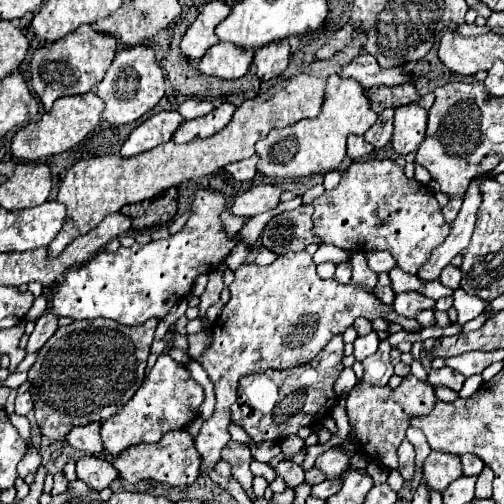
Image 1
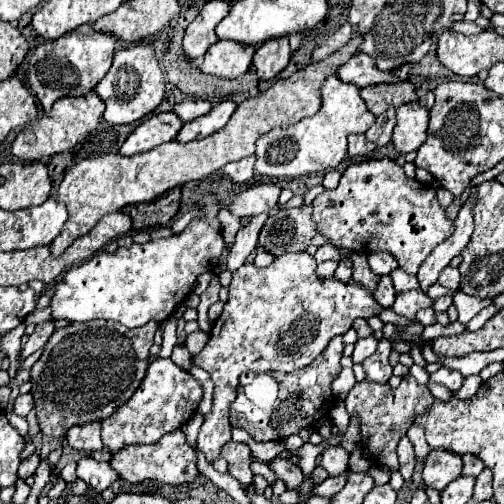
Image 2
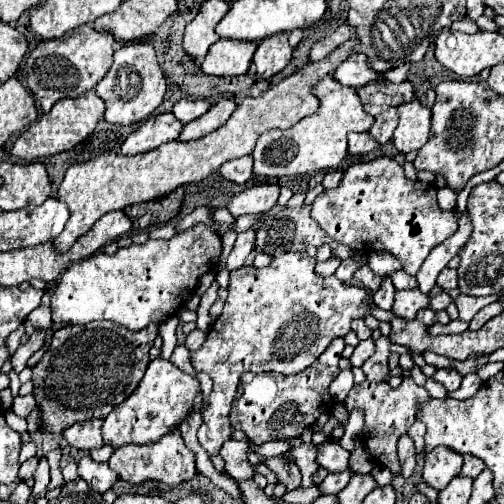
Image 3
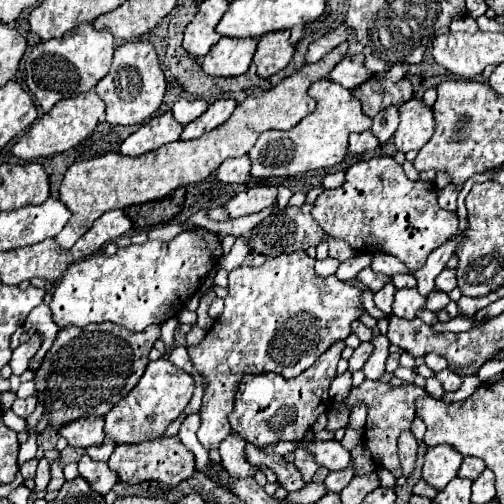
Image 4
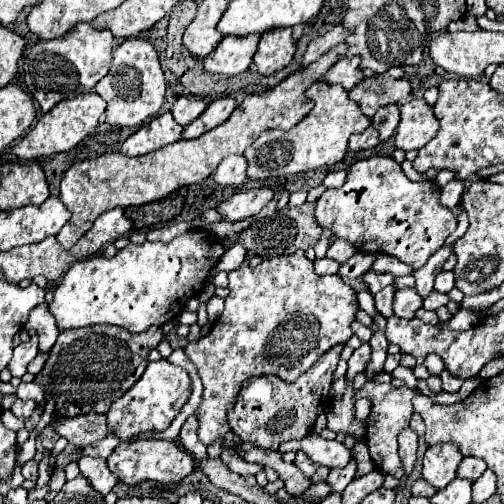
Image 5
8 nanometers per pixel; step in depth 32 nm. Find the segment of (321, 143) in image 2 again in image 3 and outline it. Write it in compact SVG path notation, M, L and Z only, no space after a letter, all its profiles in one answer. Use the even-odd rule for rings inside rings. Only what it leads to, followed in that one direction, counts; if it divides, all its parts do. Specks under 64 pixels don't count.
M326 76L316 86L316 96L320 98L320 108L316 114L300 120L288 130L268 130L264 132L256 148L254 156L254 174L266 178L296 178L302 174L336 168L346 156L346 136L350 132L366 132L374 118L364 110L358 90L352 86L344 86L332 76Z

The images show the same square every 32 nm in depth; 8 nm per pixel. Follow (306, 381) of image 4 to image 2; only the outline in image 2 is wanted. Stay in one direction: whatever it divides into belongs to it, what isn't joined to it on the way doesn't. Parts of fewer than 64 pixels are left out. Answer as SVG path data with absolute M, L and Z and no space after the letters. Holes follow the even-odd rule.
M342 336L330 340L326 350L316 356L312 364L294 372L262 372L256 374L254 380L238 390L238 398L230 406L230 422L238 428L244 428L256 442L266 440L284 440L292 434L298 434L300 428L308 428L316 424L322 416L326 416L334 406L332 382L340 374L340 358L342 358L344 342Z

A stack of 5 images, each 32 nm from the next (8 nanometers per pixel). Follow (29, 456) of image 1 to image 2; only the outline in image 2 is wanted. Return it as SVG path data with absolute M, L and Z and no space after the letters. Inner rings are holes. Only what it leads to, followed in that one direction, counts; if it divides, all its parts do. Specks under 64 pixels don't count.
M34 452L34 454L30 454L28 458L24 458L22 462L20 462L20 466L18 466L18 476L24 480L24 478L28 478L28 476L32 476L34 472L36 472L36 468L38 468L38 464L40 464L40 456Z

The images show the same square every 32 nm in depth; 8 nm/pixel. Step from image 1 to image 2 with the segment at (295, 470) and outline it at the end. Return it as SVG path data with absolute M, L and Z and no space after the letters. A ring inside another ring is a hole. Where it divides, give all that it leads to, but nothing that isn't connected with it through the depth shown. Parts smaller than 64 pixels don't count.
M282 458L282 460L272 460L272 462L268 462L270 464L270 468L276 472L276 476L280 478L280 480L284 480L284 484L286 484L286 488L298 488L300 484L302 484L302 470L300 470L300 466L298 464L294 464L294 462L290 462L290 460L286 460L286 458Z

